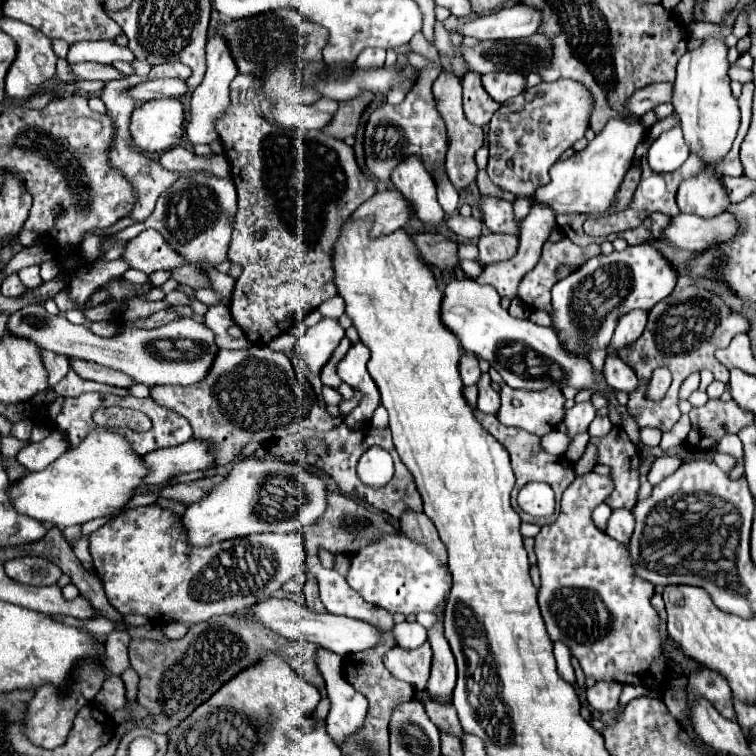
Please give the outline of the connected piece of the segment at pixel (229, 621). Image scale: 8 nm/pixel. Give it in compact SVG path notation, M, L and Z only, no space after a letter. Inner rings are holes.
M216 616L208 622L196 624L188 628L188 634L180 640L172 642L154 642L136 638L128 644L130 666L140 676L138 686L138 704L146 708L146 712L154 718L150 730L158 734L168 734L174 726L178 726L188 714L192 714L202 702L206 702L214 692L218 692L236 672L250 668L260 662L266 652L276 652L282 656L292 670L306 680L308 684L322 688L324 678L320 676L316 664L316 644L306 640L284 640L276 632L264 628L262 624L254 624L250 620L238 620L232 616Z

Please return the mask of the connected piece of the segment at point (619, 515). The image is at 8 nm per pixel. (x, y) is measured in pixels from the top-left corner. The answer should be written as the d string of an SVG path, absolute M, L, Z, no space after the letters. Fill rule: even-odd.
M614 510L610 520L608 520L608 528L606 534L612 536L614 540L618 540L620 544L628 546L628 540L634 532L634 516L630 510Z

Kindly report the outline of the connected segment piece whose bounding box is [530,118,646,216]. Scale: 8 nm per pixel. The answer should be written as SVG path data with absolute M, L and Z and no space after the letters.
M610 120L604 130L582 150L568 160L560 160L550 168L550 184L540 186L532 196L532 204L544 202L558 214L606 214L620 190L620 184L632 166L634 150L644 138L646 128L638 120Z

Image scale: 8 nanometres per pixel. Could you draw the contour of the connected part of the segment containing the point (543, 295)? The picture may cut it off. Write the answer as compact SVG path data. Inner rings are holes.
M562 238L560 242L544 242L542 258L534 266L532 272L528 272L518 288L518 298L530 308L530 310L544 310L552 316L550 306L550 290L558 282L558 268L570 266L572 270L578 270L586 260L601 254L598 244L590 244L586 248L576 246L572 240Z

